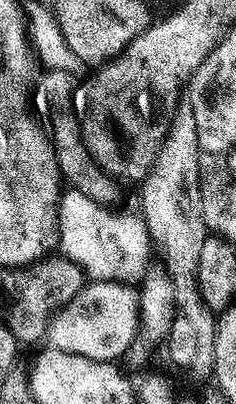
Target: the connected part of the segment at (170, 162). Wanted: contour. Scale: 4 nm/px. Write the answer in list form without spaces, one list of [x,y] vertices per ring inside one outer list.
[[[188,99],[177,103],[177,113],[161,151],[144,181],[140,182],[141,207],[152,248],[161,256],[163,272],[170,278],[192,278],[199,267],[199,255],[207,236],[201,206],[201,164],[197,158],[199,139],[195,131],[195,115]]]

